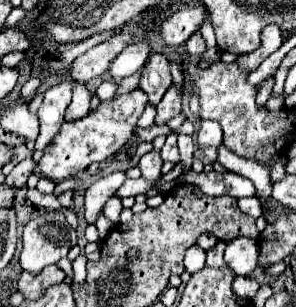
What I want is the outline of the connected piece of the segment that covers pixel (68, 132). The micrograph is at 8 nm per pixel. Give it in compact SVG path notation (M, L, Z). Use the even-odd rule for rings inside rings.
M135 89L109 101L101 101L95 111L91 111L87 117L79 121L63 123L61 131L51 141L49 151L45 151L45 155L39 161L41 175L49 177L51 181L63 181L67 177L73 177L77 171L87 169L91 163L101 163L119 153L127 145L127 141L135 135L137 121L147 103L149 103L147 93Z

